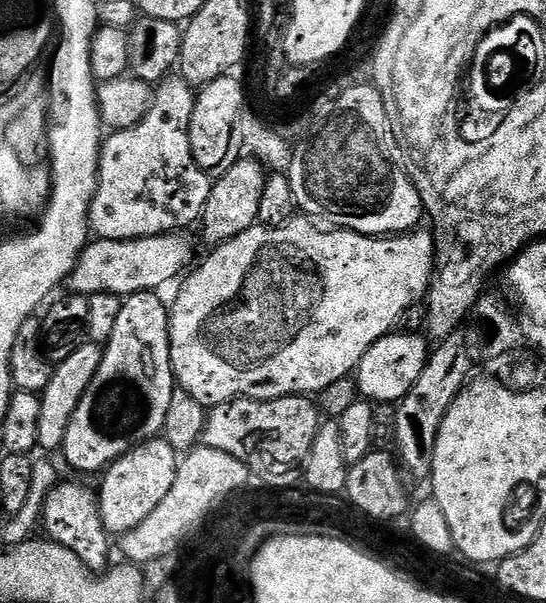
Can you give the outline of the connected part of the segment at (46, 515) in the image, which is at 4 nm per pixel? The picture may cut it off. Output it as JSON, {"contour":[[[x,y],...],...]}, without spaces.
{"contour":[[[63,481],[54,487],[46,498],[42,509],[40,526],[43,526],[45,537],[51,542],[59,542],[64,548],[76,552],[81,562],[92,571],[102,572],[111,565],[110,541],[111,535],[102,523],[102,510],[98,507],[99,495],[94,494],[86,486],[78,482]]]}

